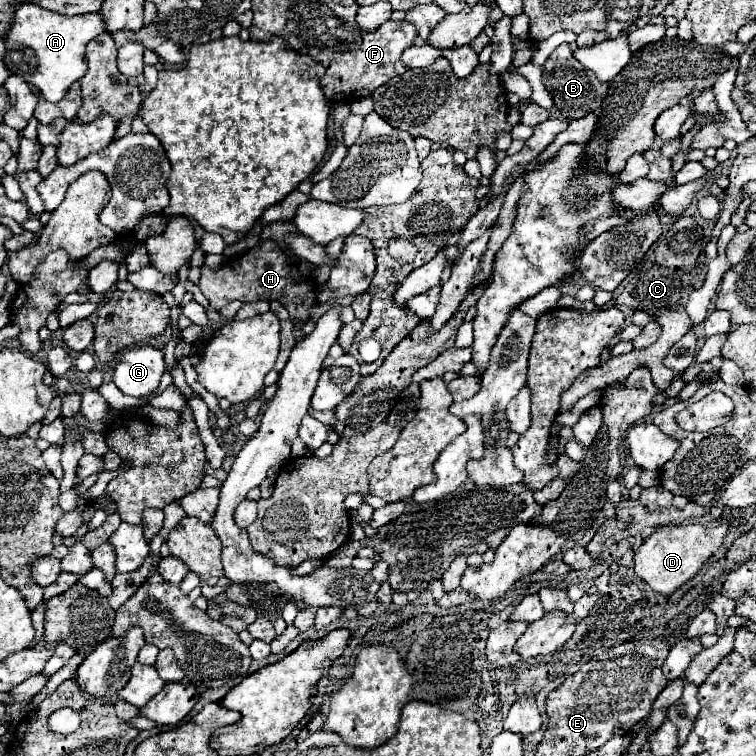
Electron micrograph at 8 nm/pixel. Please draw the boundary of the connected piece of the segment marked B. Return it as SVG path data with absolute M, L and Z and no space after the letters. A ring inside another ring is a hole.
M569 44L557 46L553 50L553 54L547 58L547 62L543 64L543 84L551 92L551 96L555 100L555 106L563 112L565 118L571 118L571 120L587 116L589 112L595 112L595 100L603 100L605 90L607 90L607 86L601 86L597 82L597 78L593 78L593 74L589 74L589 70L585 70L571 56Z

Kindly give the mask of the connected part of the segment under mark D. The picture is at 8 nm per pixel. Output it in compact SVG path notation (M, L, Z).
M727 522L717 526L701 526L701 524L679 524L679 526L657 526L651 536L643 540L639 550L635 552L635 568L639 568L639 578L643 578L655 592L669 596L689 578L693 578L701 564L711 558L717 548L723 544L727 534Z

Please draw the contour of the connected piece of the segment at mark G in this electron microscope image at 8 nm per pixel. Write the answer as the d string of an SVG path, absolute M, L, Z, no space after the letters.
M139 344L125 350L113 368L113 382L123 394L145 396L155 392L163 376L163 352L159 348Z

